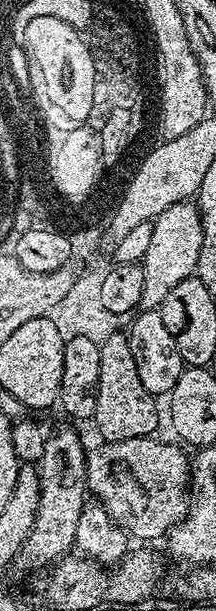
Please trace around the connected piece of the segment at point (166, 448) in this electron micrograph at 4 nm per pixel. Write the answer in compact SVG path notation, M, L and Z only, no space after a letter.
M156 436L106 441L85 458L87 489L119 528L137 541L164 538L187 515L191 461L180 444L157 441Z

